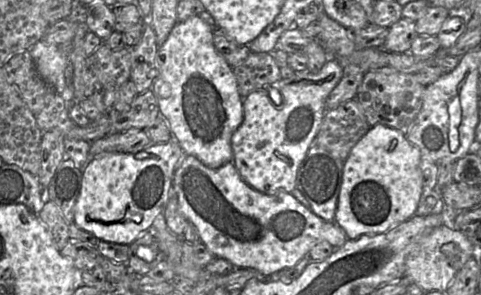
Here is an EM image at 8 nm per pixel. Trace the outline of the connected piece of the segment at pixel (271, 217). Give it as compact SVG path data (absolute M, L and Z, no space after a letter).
M186 155L175 170L172 189L182 215L196 227L201 241L215 258L226 259L238 268L253 269L259 276L293 267L321 241L329 242L336 249L348 239L336 222L321 219L290 193L264 194L253 189L242 179L232 162L219 168L210 168L196 157Z

